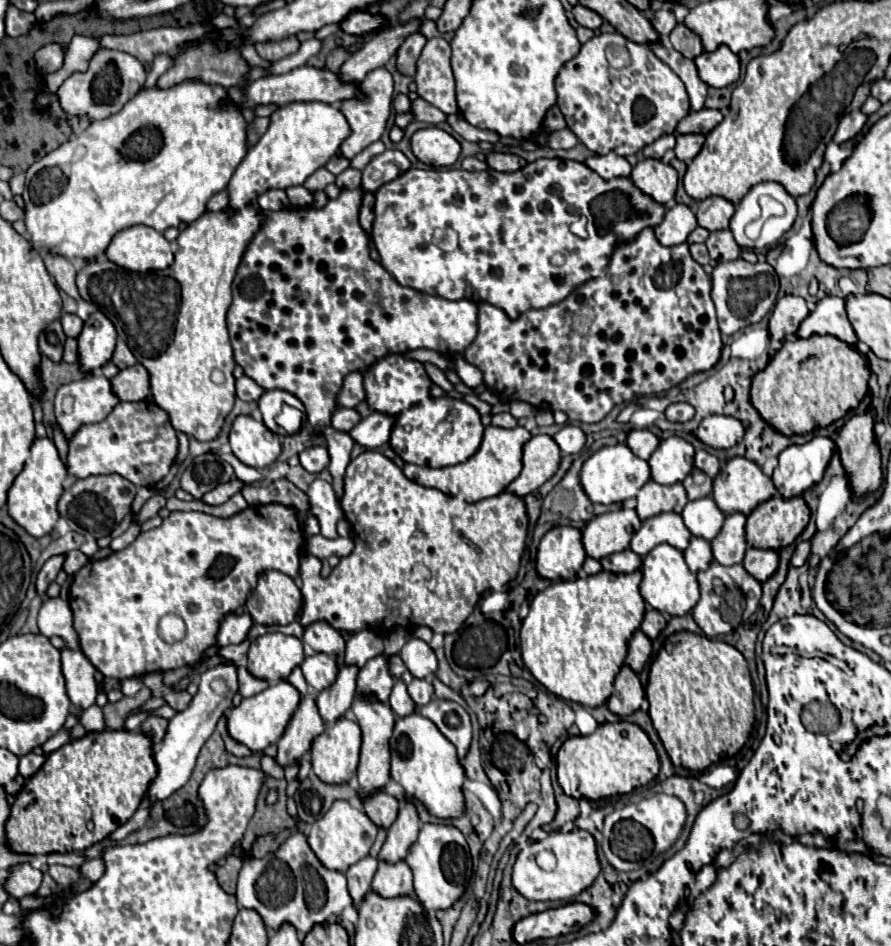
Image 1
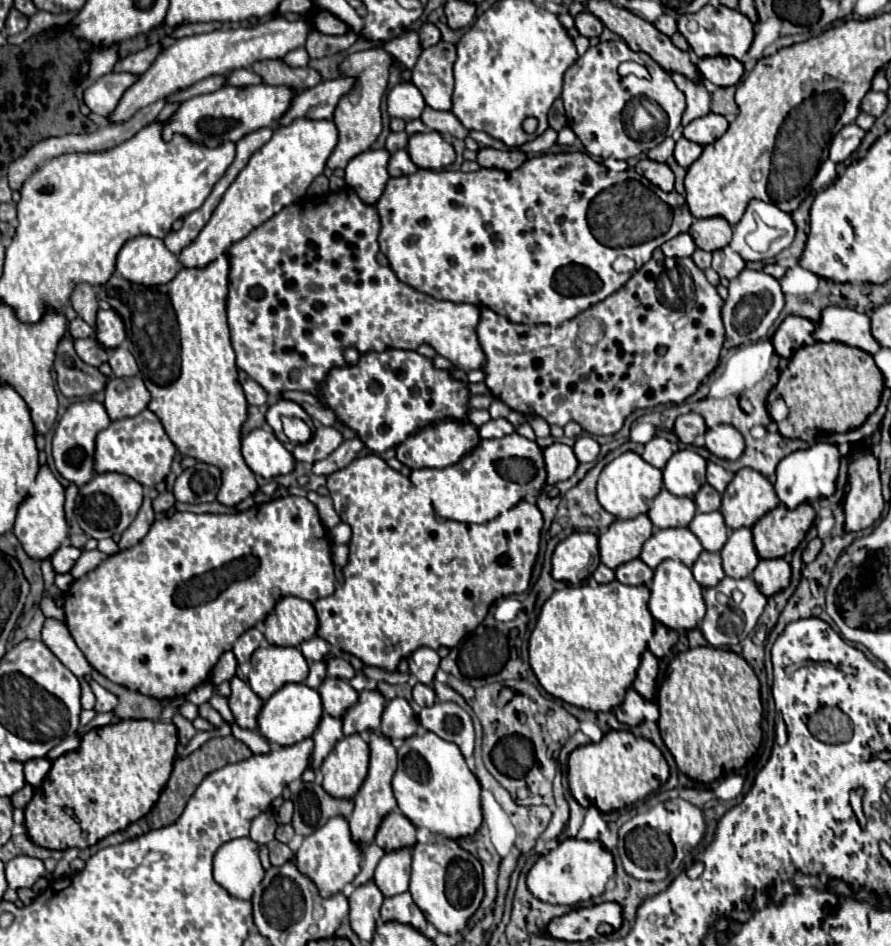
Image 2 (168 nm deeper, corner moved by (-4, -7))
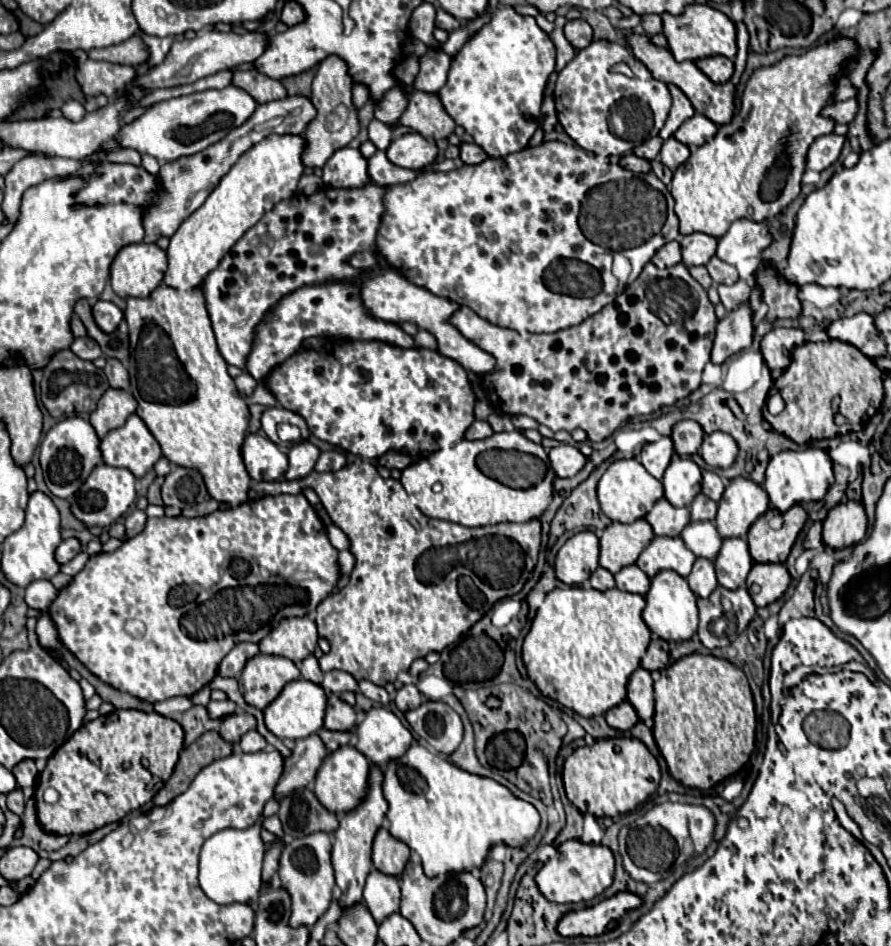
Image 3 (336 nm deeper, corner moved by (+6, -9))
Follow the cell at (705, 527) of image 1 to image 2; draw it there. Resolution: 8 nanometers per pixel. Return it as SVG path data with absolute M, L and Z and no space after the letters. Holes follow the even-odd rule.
M696 512L694 520L690 522L688 528L698 536L704 550L708 550L708 552L720 552L730 534L720 512L710 512L710 514Z

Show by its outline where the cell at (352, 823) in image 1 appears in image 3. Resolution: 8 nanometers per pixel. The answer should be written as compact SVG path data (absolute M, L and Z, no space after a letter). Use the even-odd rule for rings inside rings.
M312 832L310 836L294 838L282 848L278 874L282 886L292 896L290 926L300 926L300 924L314 926L314 922L328 910L332 900L332 890L336 886L330 852L332 852L332 836L328 832Z

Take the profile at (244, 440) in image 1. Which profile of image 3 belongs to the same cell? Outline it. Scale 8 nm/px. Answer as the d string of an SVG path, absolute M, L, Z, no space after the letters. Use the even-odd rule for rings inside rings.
M248 434L242 444L244 466L254 482L278 480L288 468L288 458L278 446L260 434Z

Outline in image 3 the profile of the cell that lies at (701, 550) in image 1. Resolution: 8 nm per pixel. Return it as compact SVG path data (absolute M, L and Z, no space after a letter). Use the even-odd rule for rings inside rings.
M696 558L692 572L686 580L696 596L700 596L700 598L710 596L710 592L718 586L716 574L714 574L714 562L706 560L706 558Z

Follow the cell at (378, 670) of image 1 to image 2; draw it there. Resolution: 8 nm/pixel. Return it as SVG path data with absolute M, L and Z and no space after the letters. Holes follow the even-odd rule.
M378 690L360 692L358 704L352 706L342 720L344 736L362 734L366 730L378 730L384 706L386 706L386 700L382 698L382 694Z

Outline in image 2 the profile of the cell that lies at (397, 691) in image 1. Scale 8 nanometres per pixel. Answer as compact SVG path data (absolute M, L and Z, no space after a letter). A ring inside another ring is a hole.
M394 698L386 704L380 724L380 734L388 740L406 740L416 734L418 718L404 698Z

